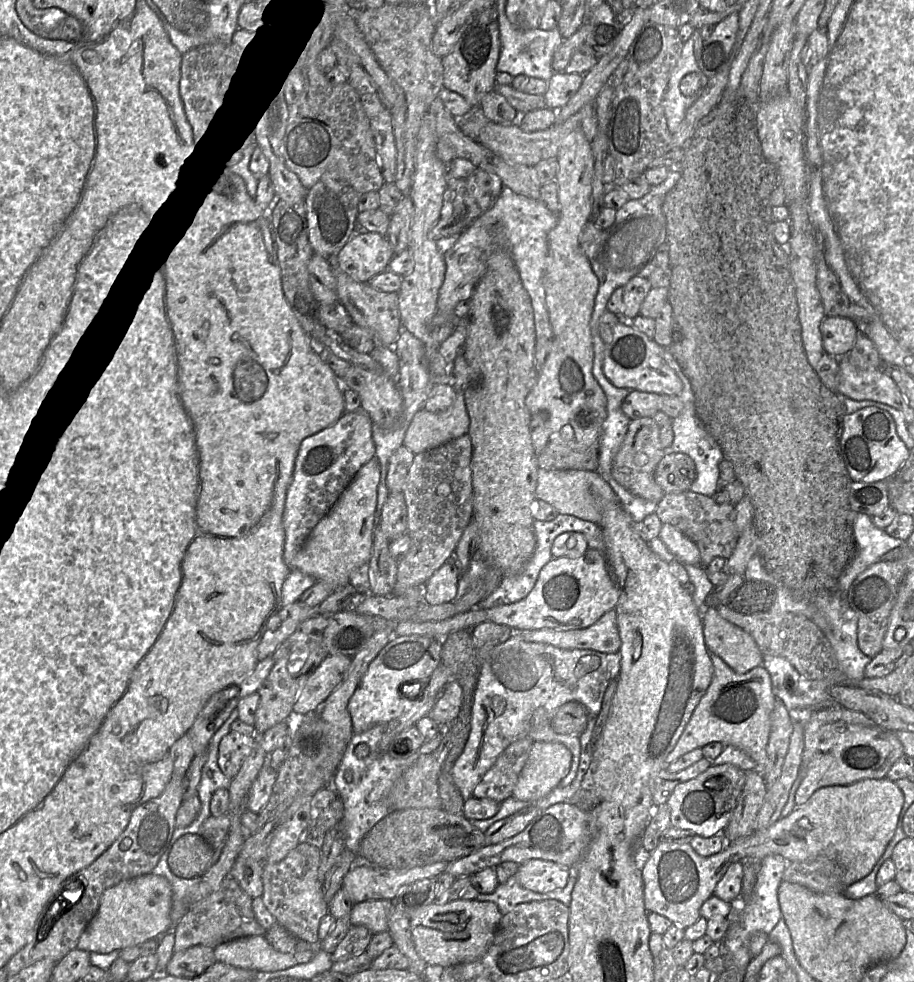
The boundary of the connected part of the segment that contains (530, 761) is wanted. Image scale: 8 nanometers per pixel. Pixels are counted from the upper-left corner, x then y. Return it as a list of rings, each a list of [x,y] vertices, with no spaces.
[[[534,742],[519,774],[513,795],[521,801],[536,801],[547,796],[569,773],[570,750],[557,742]]]

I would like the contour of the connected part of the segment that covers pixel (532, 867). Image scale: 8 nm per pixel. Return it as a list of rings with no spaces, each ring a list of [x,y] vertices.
[[[530,859],[519,865],[515,878],[525,889],[548,893],[564,888],[571,873],[573,873],[573,869],[555,862]]]

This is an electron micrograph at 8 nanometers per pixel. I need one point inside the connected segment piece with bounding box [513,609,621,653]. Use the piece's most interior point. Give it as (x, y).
(603, 636)

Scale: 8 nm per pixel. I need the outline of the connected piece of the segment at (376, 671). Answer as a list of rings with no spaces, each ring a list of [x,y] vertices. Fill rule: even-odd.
[[[393,636],[369,664],[349,700],[348,711],[353,733],[362,733],[375,724],[389,722],[410,710],[416,701],[410,701],[409,697],[416,694],[416,689],[414,686],[409,688],[409,684],[413,681],[422,684],[428,682],[433,671],[441,663],[441,650],[442,640],[429,636]]]

